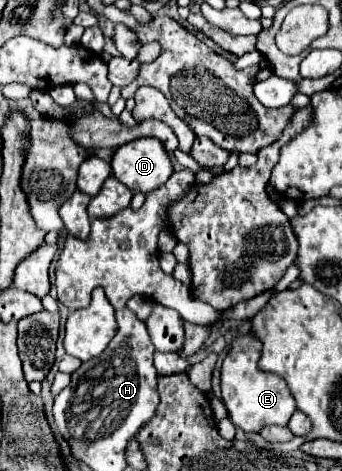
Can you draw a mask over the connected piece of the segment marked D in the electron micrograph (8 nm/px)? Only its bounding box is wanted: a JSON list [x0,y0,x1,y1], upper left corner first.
[111,137,173,193]

